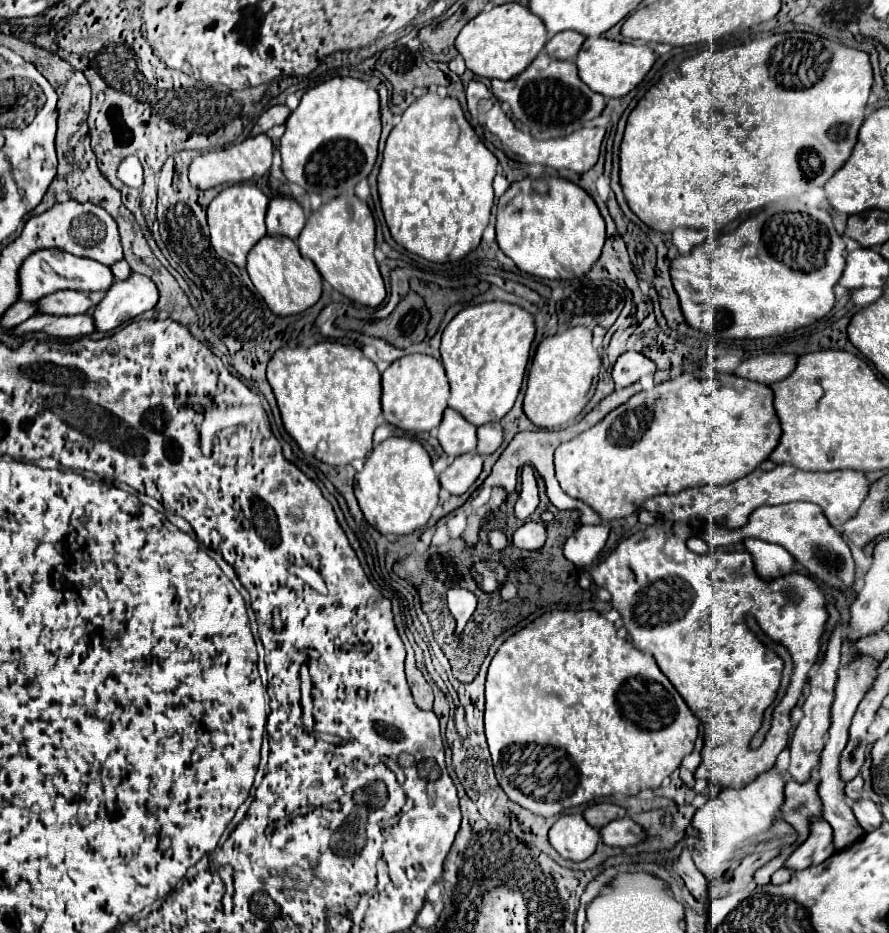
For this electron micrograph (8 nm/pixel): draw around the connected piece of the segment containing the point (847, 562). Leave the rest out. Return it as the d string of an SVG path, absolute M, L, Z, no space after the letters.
M784 503L784 505L774 505L774 507L770 507L770 505L758 507L750 515L748 523L740 529L727 529L714 523L713 525L712 523L707 524L701 538L706 539L710 547L742 543L748 537L762 539L768 543L778 543L788 553L794 555L794 559L800 567L804 567L812 577L828 583L830 587L846 589L846 587L854 585L856 565L852 559L852 553L850 553L846 541L830 527L828 519L820 511L820 507L816 507L816 503Z

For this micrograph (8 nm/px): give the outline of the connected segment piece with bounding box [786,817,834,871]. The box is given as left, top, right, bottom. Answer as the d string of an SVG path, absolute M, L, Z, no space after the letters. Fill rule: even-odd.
M824 817L810 819L810 835L792 851L786 859L788 869L806 869L810 865L818 865L834 853L832 845L832 827Z

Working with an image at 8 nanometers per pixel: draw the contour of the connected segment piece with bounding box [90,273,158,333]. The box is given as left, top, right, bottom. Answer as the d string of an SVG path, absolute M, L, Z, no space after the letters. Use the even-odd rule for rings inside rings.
M132 273L124 281L116 281L92 309L96 331L112 331L158 303L156 285L140 273Z

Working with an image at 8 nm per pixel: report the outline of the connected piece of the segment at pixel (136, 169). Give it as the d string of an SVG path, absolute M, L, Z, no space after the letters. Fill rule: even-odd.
M126 157L120 165L118 165L118 171L116 175L120 177L122 183L126 183L128 187L136 187L140 189L142 187L142 165L136 157Z

